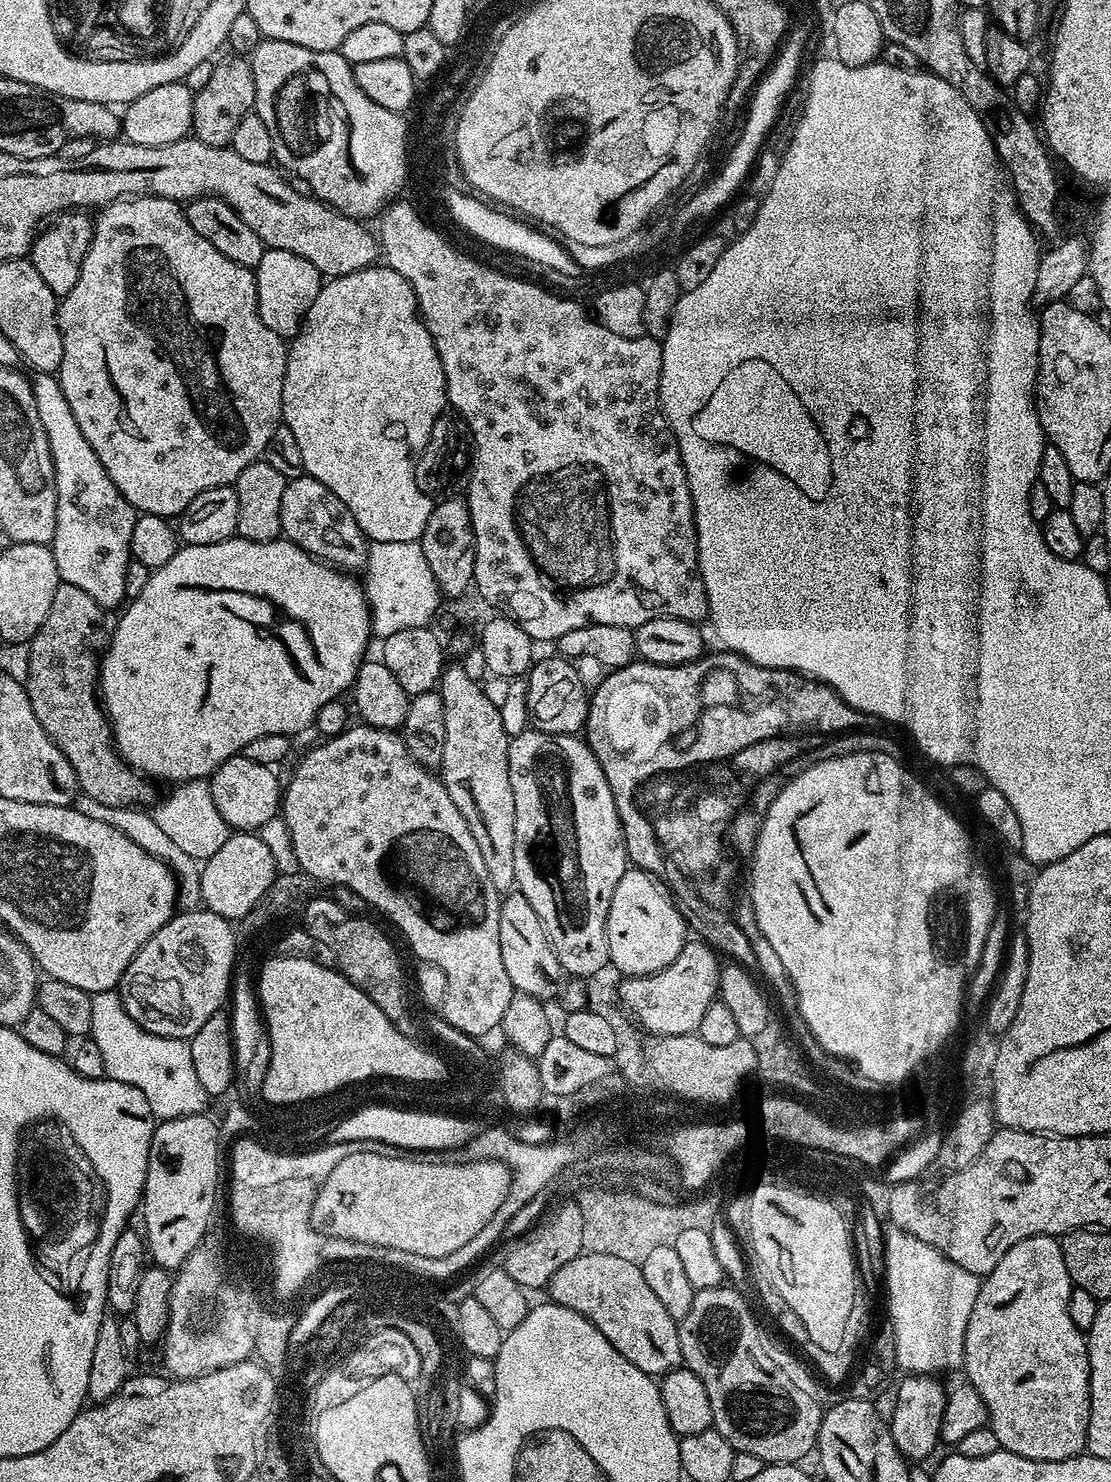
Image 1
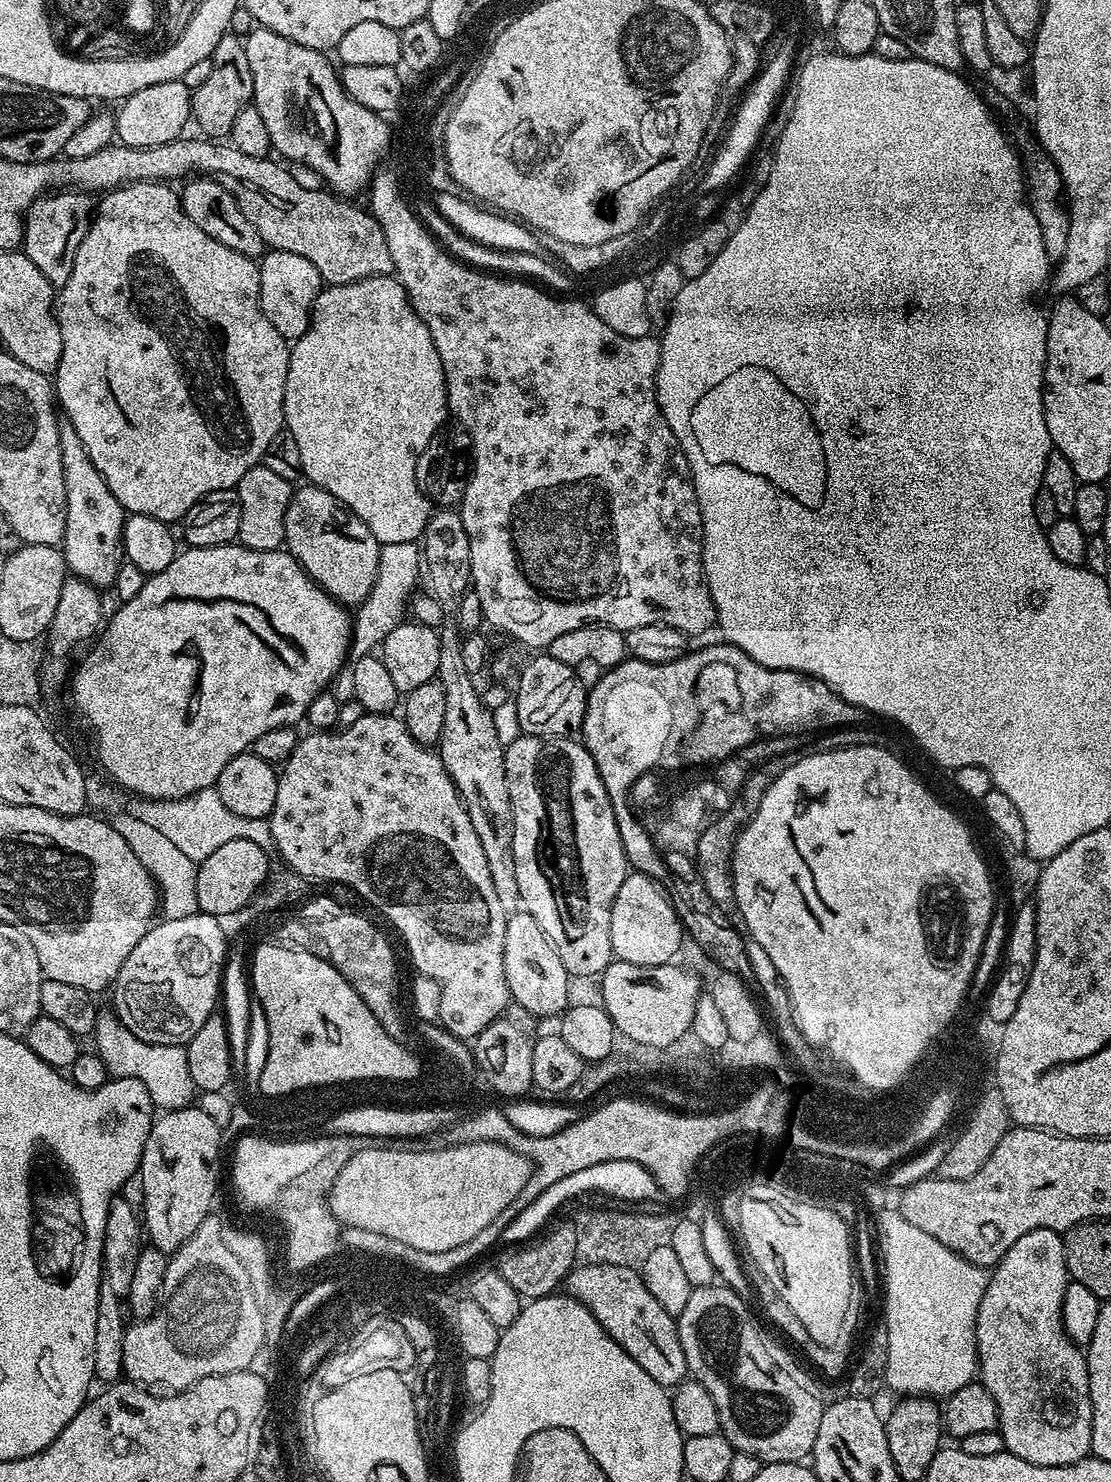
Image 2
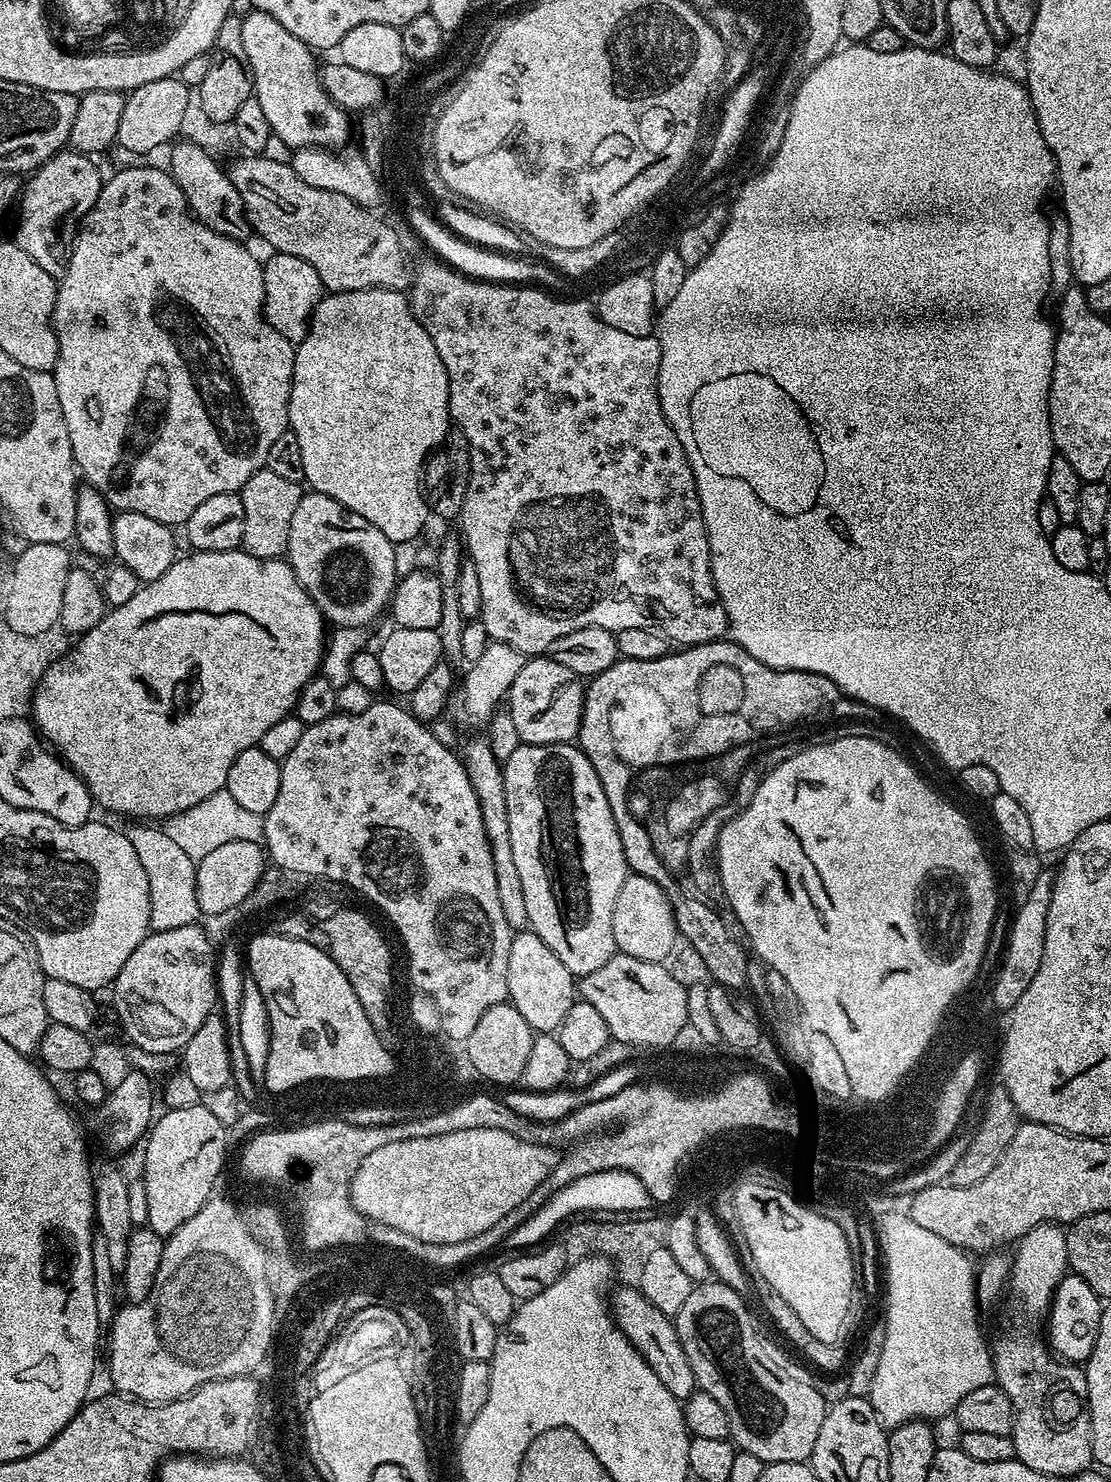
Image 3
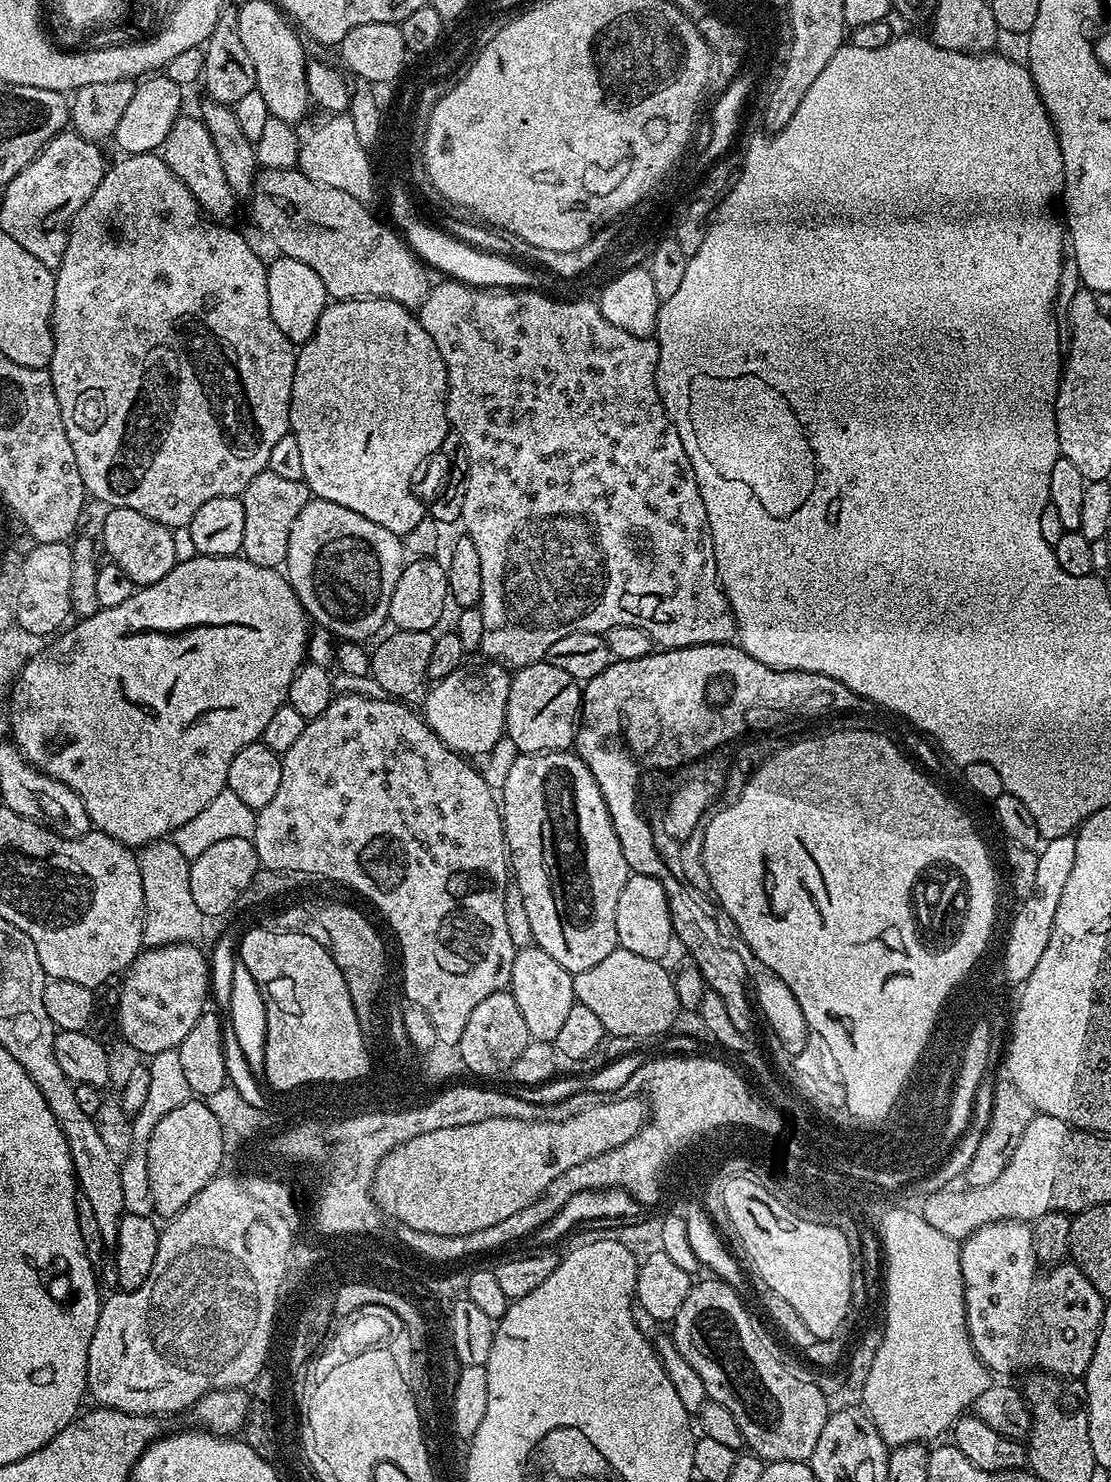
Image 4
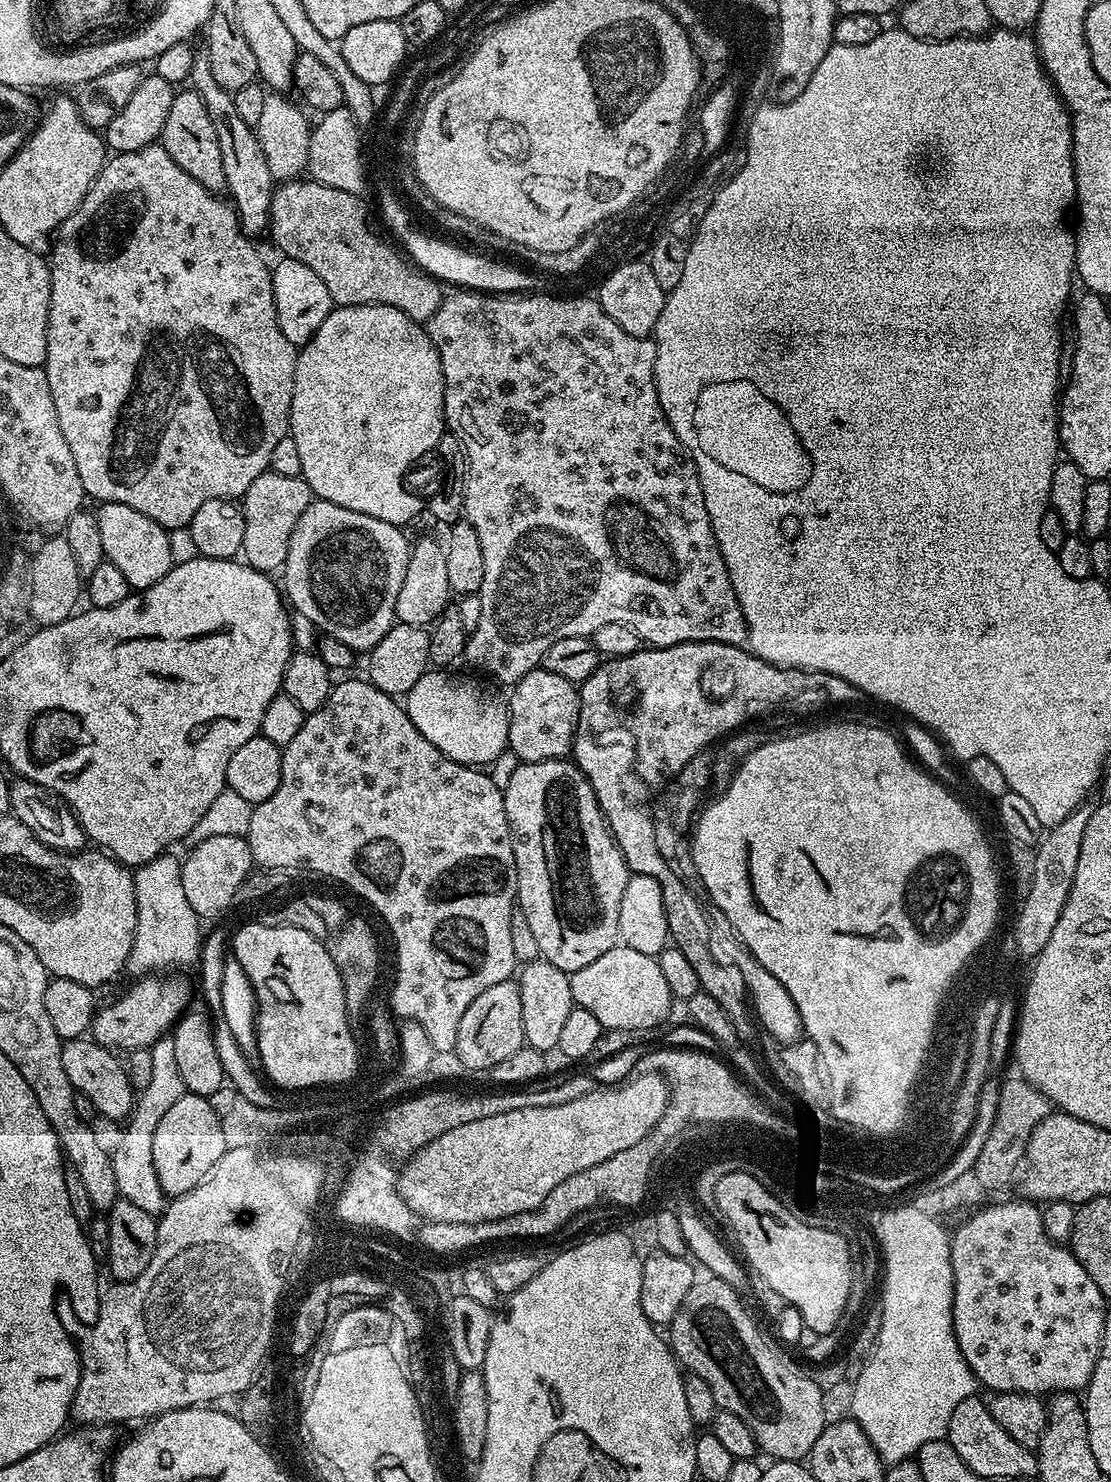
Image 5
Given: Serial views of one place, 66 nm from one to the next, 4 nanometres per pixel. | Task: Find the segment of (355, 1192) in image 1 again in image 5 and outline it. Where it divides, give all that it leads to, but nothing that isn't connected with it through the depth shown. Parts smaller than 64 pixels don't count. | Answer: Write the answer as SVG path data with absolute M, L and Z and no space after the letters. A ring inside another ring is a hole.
M651 1070L645 1073L645 1076L633 1075L619 1086L604 1086L573 1100L498 1113L446 1130L446 1134L413 1152L399 1169L400 1197L425 1222L433 1220L436 1224L446 1224L442 1226L490 1223L538 1208L558 1182L566 1182L570 1174L590 1170L590 1166L614 1158L614 1154L621 1150L630 1150L630 1146L642 1142L642 1138L656 1129L657 1122L668 1108L670 1089L663 1076Z

